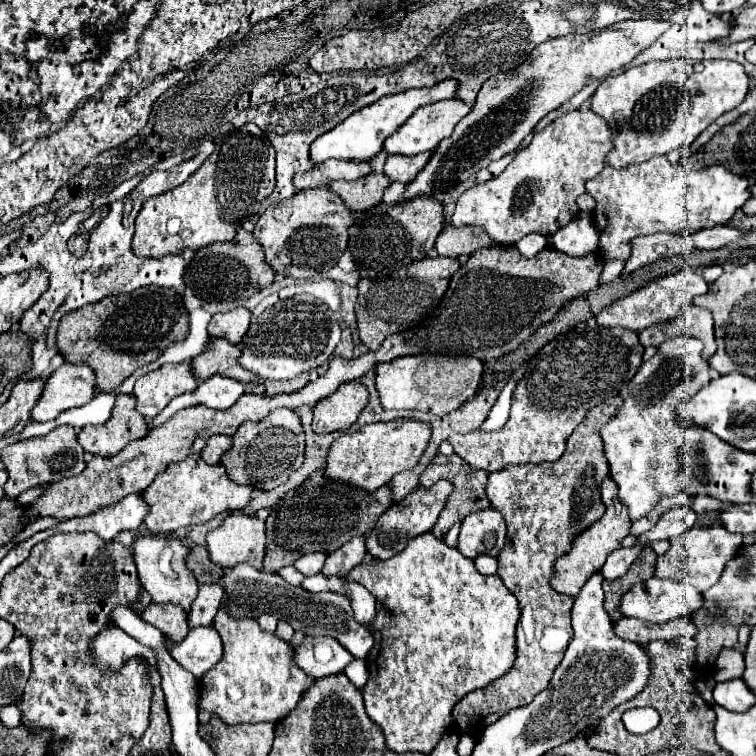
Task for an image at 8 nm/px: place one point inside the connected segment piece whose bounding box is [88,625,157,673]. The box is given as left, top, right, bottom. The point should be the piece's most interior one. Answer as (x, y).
(110, 649)

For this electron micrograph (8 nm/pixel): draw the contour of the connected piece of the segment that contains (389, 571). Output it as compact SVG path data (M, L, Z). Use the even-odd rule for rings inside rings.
M426 531L414 539L408 541L406 549L400 551L398 555L386 559L386 561L372 561L368 565L358 565L348 573L348 579L362 583L374 597L376 597L376 619L370 625L370 631L374 635L374 647L370 649L368 657L366 657L366 665L368 665L368 683L362 691L364 695L364 707L368 717L382 729L384 737L386 737L386 745L388 749L394 749L396 753L406 753L406 751L422 751L424 755L428 755L434 745L440 741L442 733L446 733L450 729L450 721L454 719L452 711L454 705L470 691L482 689L486 685L490 685L494 679L502 677L508 673L508 669L514 665L514 657L516 657L516 625L518 625L518 617L520 617L520 609L518 609L518 601L516 597L506 589L506 585L502 583L502 579L498 575L482 575L476 571L474 563L466 557L462 557L462 553L458 553L456 549L448 547L442 539L434 537L432 531Z

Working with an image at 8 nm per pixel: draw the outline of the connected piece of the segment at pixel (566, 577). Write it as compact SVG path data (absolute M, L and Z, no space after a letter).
M606 477L602 481L600 491L602 491L602 503L606 505L606 513L594 525L590 525L588 529L584 529L582 533L578 533L578 537L574 537L574 545L572 545L570 553L564 553L554 563L552 587L558 593L576 597L578 591L580 591L580 587L588 581L588 577L594 575L596 571L600 571L600 567L604 565L606 557L614 549L620 547L620 539L624 539L630 533L630 517L628 517L628 509L618 499L618 485L614 485L614 481L610 477Z

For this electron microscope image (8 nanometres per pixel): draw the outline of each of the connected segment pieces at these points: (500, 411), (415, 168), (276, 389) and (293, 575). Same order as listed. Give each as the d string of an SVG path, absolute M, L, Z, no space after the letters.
M514 375L508 379L508 383L504 385L498 401L494 403L494 407L490 409L490 415L488 419L482 423L480 429L484 431L494 431L494 429L500 429L506 419L508 419L508 413L510 413L510 397L512 397L512 391L514 391Z
M418 153L418 155L414 155L414 157L388 155L386 165L384 165L384 173L386 173L392 181L412 183L414 177L420 173L420 169L426 167L430 155L432 155L432 153Z
M302 373L290 381L264 381L264 387L266 387L266 395L276 395L276 393L292 393L300 387L304 387L308 383L308 377L310 373Z
M292 565L292 567L284 567L284 569L280 569L278 575L286 577L286 581L292 583L292 585L300 585L300 583L304 581L304 575L302 575L294 565Z

